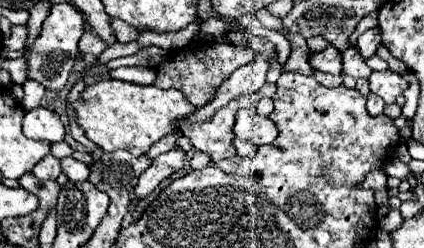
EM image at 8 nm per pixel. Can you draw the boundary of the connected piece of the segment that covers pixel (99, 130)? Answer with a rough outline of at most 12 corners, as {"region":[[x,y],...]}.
{"region":[[105,79],[75,111],[105,153],[141,157],[197,107],[177,89]]}

